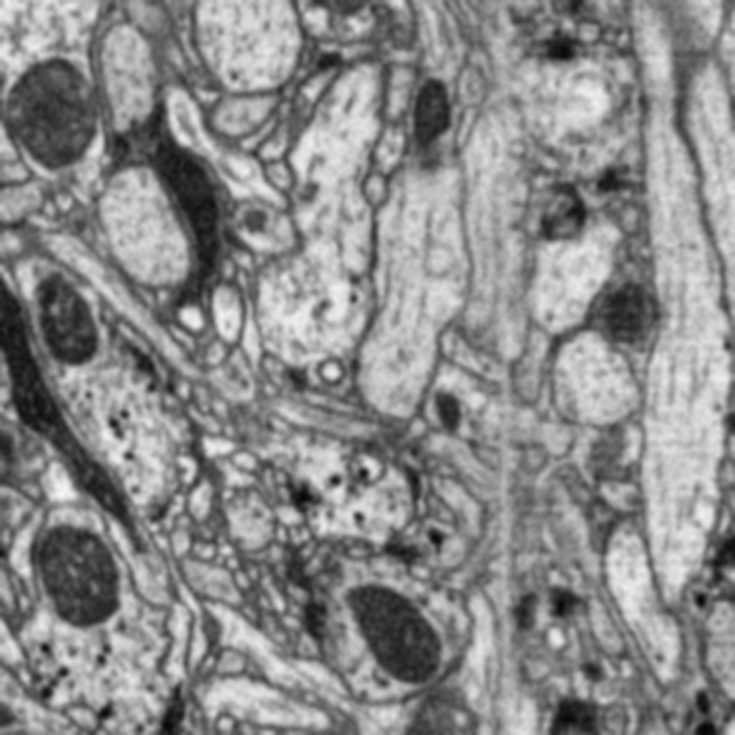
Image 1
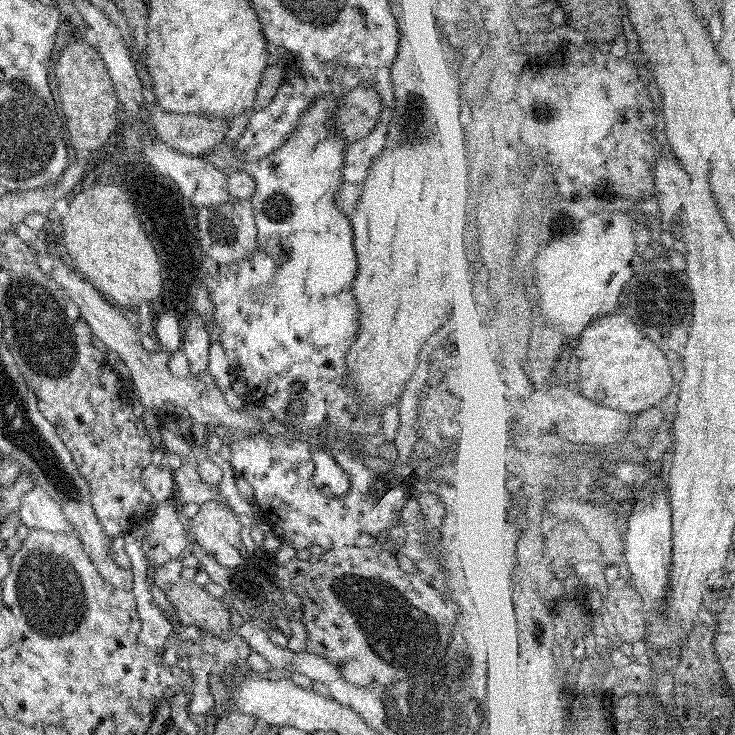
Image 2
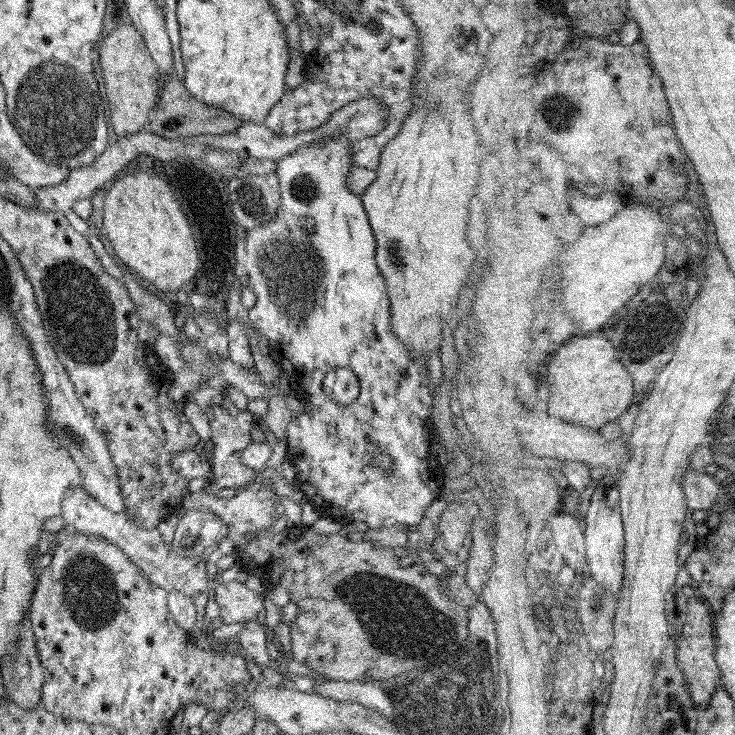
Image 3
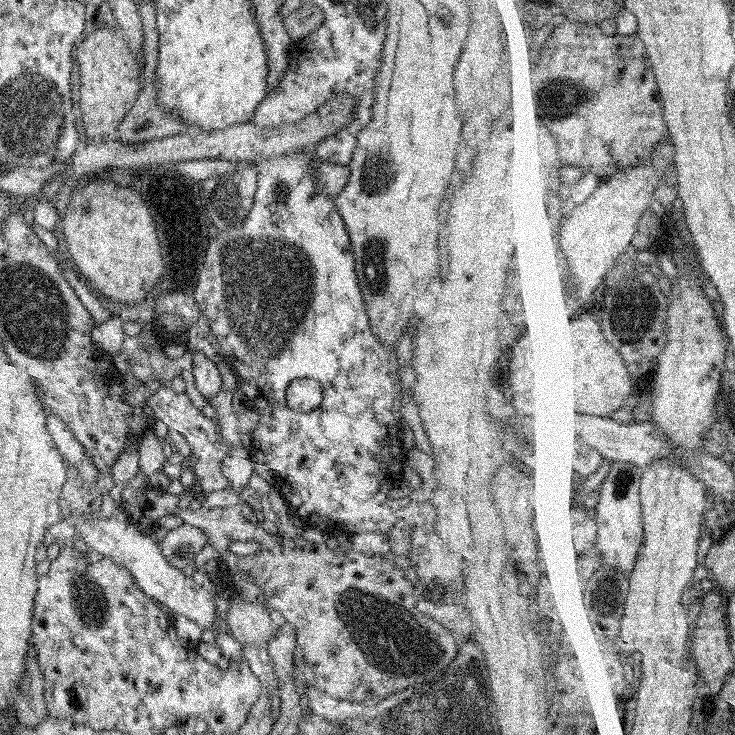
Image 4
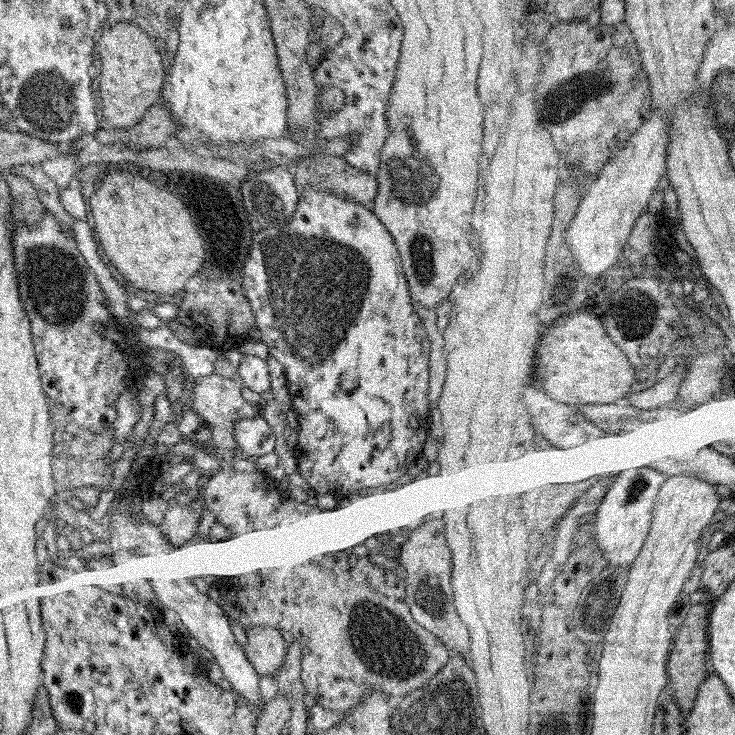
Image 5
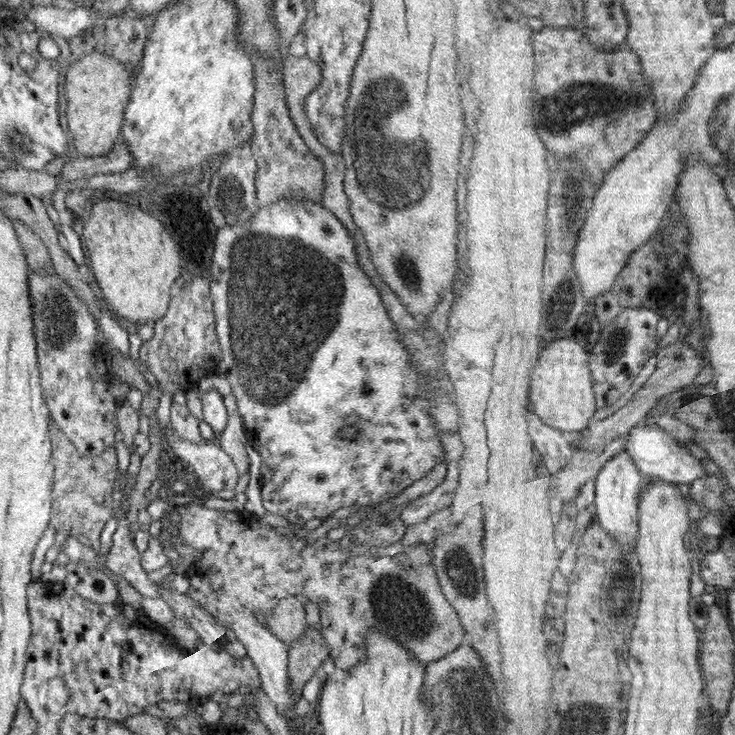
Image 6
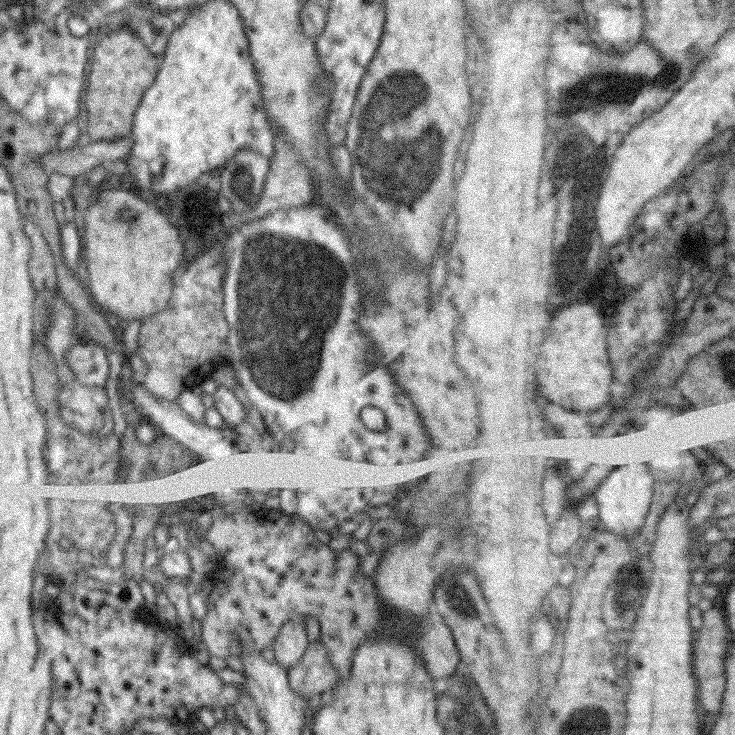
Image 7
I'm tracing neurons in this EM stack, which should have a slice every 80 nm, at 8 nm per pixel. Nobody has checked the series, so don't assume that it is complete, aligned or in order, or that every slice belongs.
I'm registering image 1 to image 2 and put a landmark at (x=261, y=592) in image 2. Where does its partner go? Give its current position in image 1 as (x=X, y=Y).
(x=285, y=580)

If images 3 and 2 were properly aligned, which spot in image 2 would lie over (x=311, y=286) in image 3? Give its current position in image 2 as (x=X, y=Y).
(x=279, y=315)

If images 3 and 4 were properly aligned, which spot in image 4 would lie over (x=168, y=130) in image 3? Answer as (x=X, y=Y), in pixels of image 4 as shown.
(x=143, y=130)

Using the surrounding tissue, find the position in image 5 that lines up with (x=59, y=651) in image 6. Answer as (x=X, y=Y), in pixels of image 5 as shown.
(x=80, y=659)

